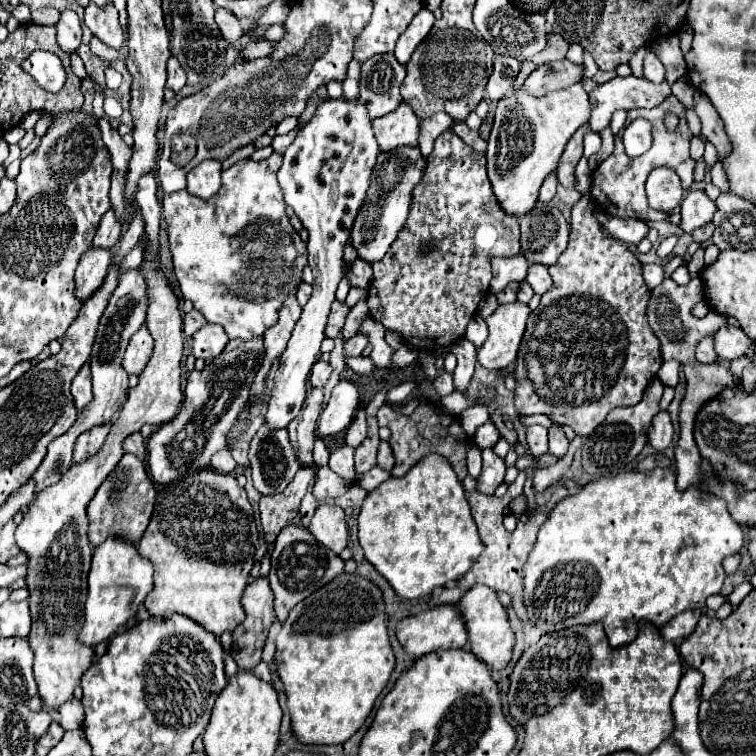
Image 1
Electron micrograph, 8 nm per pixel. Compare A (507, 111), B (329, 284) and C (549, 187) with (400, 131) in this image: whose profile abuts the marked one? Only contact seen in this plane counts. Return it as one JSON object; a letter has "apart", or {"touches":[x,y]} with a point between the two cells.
{"A":"apart","B":{"touches":[374,135]},"C":"apart"}

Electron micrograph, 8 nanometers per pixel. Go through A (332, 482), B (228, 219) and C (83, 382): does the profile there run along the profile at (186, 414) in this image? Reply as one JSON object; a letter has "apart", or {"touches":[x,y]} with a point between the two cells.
{"A":"apart","B":{"touches":[245,340]},"C":"apart"}

